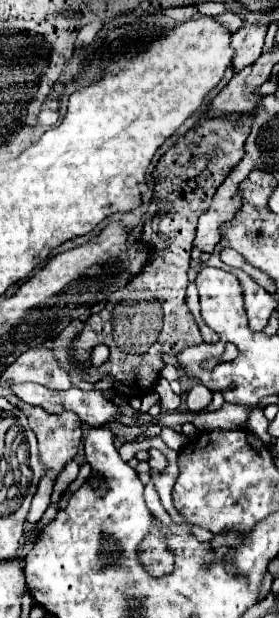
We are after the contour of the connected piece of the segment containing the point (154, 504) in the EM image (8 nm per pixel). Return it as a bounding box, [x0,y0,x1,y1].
[144,479,172,524]

